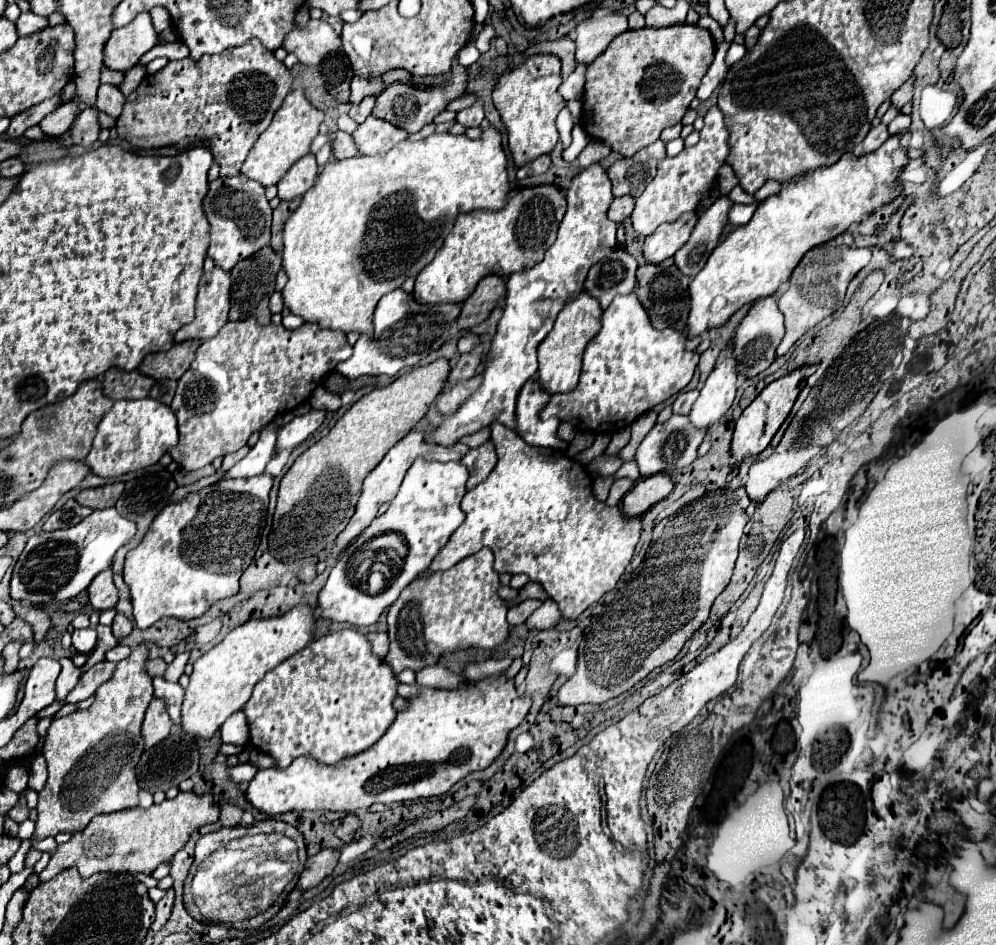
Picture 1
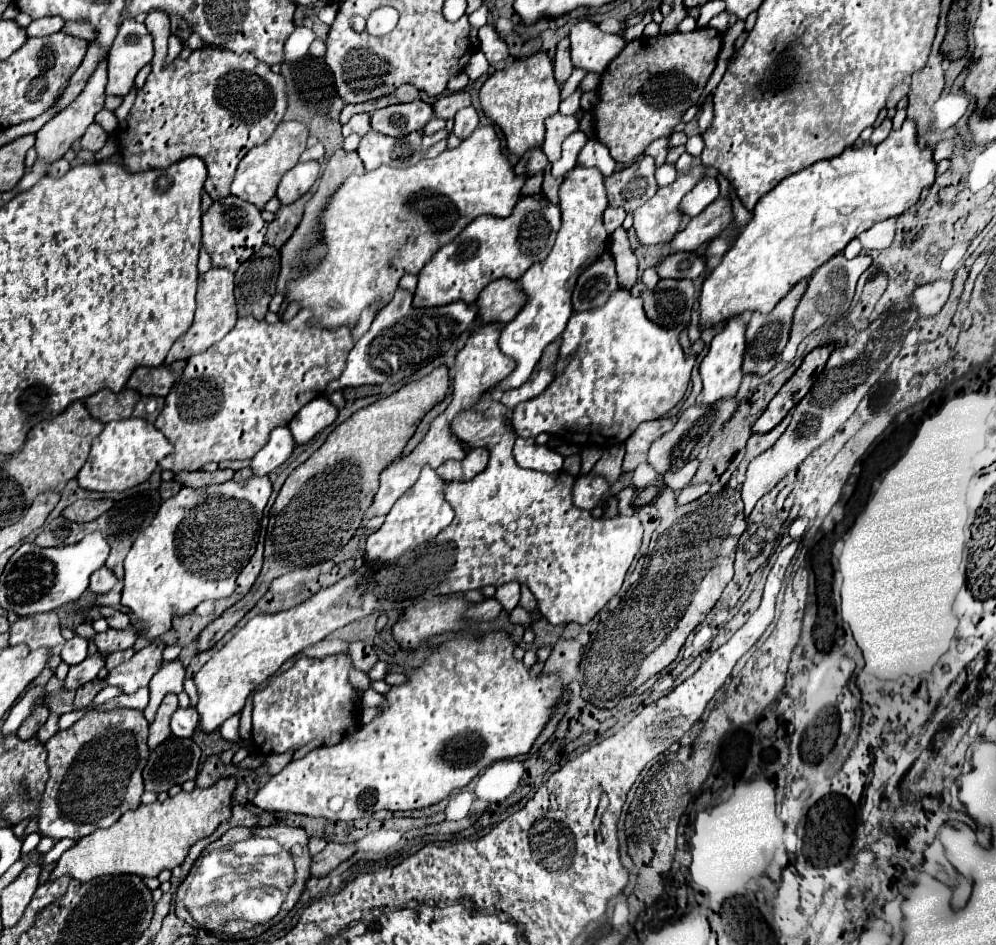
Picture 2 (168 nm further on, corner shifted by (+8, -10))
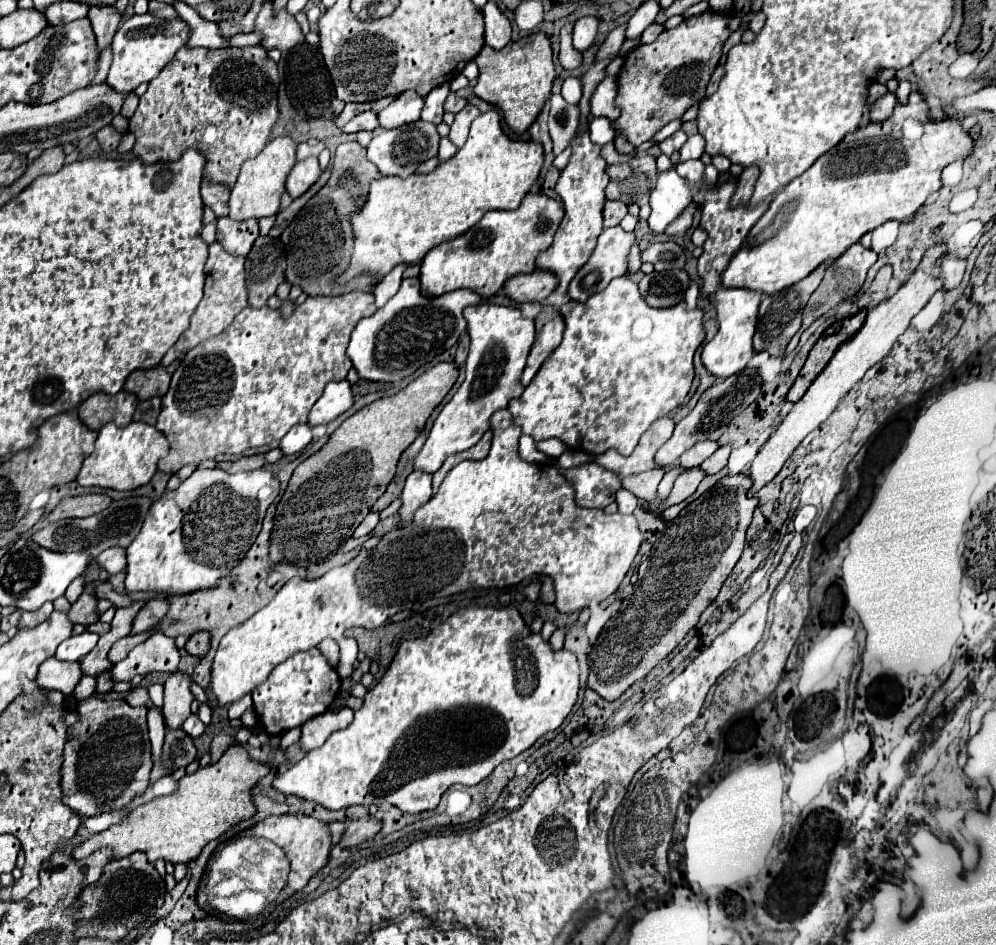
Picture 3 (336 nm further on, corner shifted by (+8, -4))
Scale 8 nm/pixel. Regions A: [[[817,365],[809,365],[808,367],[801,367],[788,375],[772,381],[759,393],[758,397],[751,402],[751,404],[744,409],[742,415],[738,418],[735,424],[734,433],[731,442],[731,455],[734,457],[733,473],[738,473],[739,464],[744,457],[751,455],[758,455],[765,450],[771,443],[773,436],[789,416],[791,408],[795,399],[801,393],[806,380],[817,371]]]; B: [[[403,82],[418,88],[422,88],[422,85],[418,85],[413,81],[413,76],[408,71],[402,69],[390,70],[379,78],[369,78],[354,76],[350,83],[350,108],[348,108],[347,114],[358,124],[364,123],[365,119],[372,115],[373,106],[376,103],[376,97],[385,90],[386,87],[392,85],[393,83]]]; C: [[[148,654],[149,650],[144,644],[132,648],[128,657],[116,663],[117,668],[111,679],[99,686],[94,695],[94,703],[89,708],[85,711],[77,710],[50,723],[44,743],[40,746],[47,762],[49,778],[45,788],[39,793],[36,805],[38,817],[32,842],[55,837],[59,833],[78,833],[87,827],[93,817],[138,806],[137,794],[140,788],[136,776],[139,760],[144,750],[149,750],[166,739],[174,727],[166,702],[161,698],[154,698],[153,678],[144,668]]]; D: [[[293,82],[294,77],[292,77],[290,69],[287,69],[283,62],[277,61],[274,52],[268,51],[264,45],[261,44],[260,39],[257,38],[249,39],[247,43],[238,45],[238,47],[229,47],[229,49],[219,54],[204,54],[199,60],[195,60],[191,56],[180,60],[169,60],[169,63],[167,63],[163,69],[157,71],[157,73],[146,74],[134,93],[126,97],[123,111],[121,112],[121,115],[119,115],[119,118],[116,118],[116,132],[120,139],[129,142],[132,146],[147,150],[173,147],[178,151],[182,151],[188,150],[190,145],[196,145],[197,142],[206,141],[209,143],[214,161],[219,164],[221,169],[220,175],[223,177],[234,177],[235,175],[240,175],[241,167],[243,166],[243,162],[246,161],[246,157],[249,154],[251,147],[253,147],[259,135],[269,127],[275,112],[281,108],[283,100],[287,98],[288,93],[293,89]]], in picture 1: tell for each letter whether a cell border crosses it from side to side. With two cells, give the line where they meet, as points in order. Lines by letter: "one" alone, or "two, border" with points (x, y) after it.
A: one
B: two, border (375, 98), (369, 95), (356, 104), (350, 104)
C: two, border (153, 697), (145, 709), (141, 725), (144, 749)
D: one

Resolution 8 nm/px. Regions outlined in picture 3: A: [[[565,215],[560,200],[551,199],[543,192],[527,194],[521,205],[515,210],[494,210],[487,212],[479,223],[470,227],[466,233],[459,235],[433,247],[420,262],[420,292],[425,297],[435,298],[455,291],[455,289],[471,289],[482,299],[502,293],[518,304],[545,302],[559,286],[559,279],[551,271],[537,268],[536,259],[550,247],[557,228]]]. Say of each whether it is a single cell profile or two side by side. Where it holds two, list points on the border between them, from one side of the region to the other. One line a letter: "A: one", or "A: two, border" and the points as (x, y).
A: two, border (538, 268), (531, 272), (511, 276), (502, 286), (501, 292)

